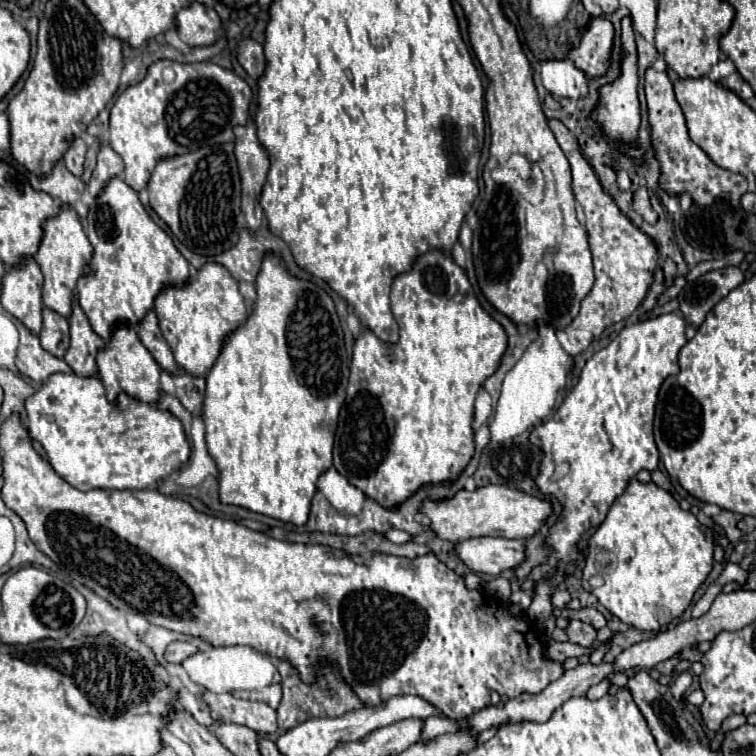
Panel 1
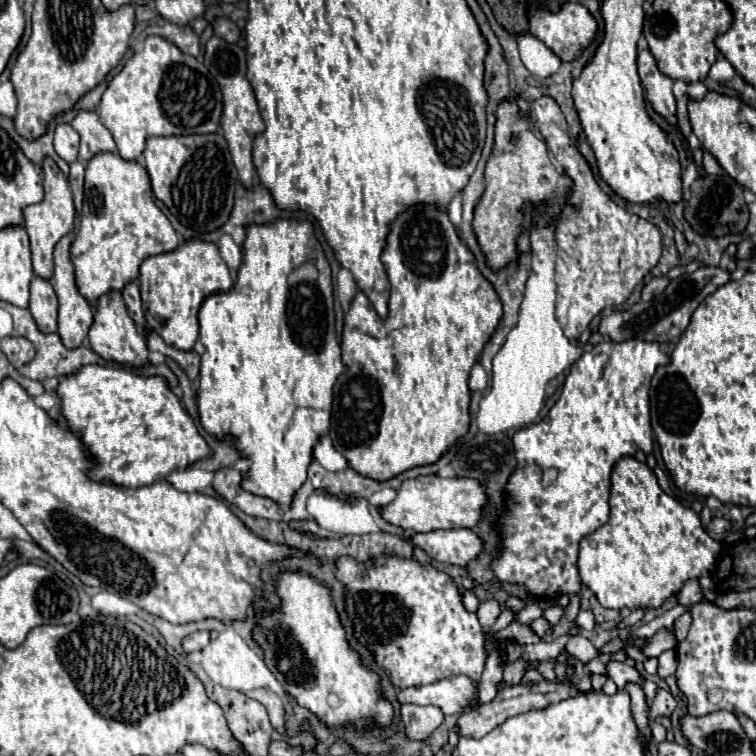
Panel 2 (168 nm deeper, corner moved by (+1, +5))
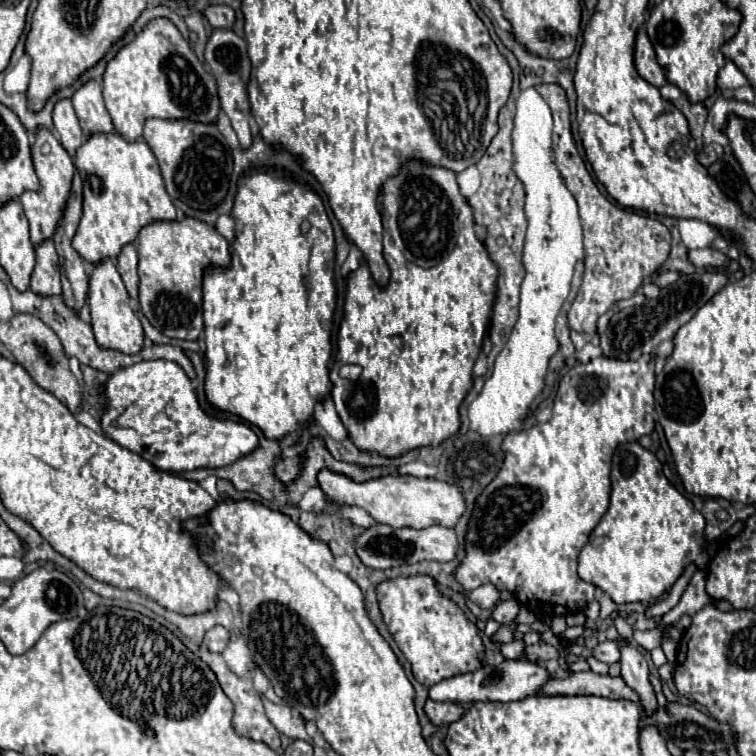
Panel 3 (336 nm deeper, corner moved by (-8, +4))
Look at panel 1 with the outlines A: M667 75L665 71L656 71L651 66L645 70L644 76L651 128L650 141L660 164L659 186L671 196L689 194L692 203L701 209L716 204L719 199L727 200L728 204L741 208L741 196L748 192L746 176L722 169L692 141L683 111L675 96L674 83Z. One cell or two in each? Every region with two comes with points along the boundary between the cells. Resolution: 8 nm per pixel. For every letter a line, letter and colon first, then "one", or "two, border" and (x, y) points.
A: one

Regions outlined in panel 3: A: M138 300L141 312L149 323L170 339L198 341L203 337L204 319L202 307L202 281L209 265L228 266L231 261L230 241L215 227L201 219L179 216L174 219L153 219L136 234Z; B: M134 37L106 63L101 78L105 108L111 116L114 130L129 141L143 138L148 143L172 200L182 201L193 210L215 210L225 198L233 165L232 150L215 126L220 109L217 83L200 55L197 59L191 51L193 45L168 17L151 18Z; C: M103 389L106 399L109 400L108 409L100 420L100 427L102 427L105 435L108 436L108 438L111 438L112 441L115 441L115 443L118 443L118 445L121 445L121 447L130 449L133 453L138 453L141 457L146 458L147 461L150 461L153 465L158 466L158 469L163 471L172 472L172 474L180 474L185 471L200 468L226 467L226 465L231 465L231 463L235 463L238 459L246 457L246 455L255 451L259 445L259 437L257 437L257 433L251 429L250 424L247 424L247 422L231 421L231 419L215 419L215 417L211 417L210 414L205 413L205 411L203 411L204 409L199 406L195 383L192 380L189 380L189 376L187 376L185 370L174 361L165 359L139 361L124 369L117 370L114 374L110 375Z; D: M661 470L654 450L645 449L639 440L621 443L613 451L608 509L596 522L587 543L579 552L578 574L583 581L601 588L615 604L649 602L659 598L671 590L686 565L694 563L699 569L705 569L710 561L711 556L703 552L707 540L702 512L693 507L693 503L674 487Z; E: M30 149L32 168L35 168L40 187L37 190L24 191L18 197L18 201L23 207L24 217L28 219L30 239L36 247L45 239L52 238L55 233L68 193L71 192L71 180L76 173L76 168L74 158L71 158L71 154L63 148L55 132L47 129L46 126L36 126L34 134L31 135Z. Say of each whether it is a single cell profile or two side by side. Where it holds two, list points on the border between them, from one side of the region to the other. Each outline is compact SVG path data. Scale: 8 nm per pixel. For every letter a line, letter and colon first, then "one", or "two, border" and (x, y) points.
A: one
B: two, border (214, 124), (191, 120), (188, 117), (151, 116), (142, 125), (142, 137)
C: one
D: one
E: one

